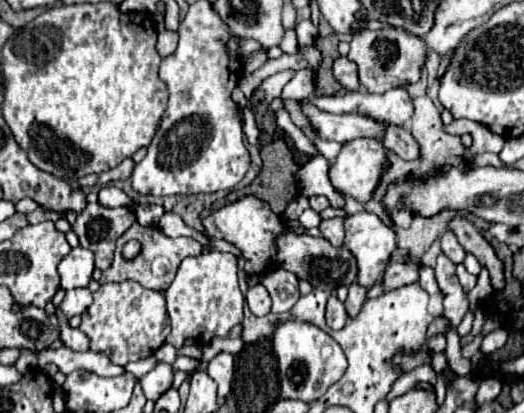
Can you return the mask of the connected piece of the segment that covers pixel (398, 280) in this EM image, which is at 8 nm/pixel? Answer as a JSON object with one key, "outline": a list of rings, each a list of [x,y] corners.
{"outline":[[[393,262],[385,270],[381,286],[385,292],[389,292],[393,288],[399,288],[399,286],[405,286],[411,282],[417,282],[417,268],[403,264],[403,262]]]}

